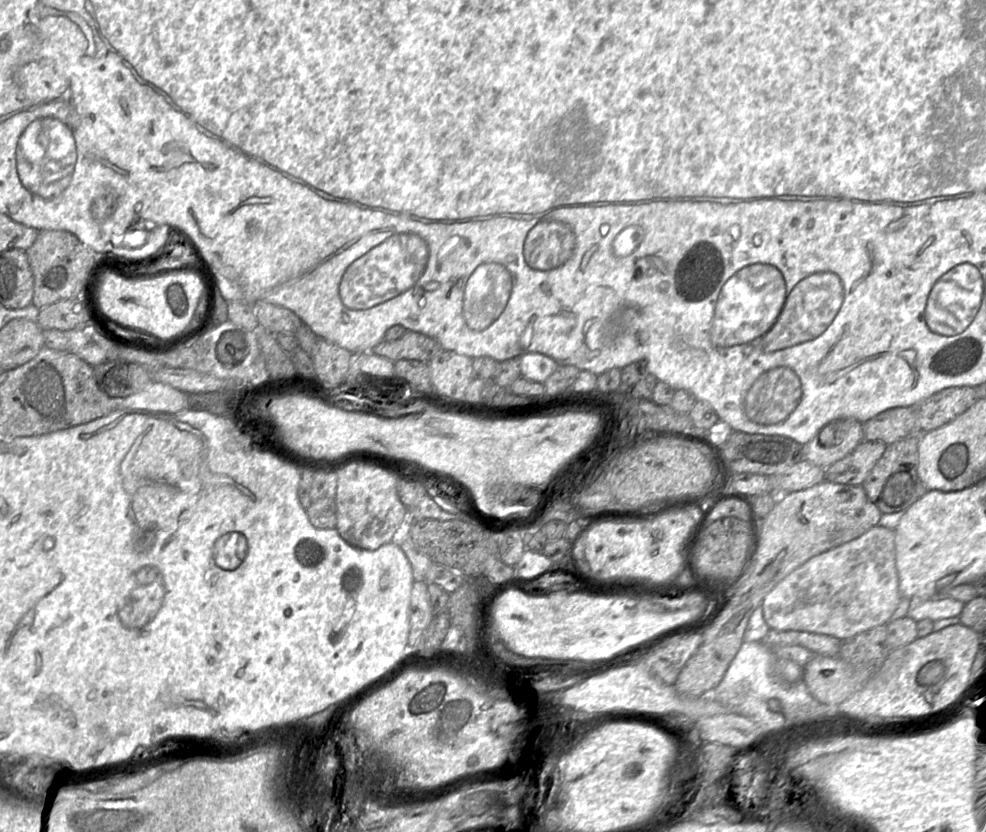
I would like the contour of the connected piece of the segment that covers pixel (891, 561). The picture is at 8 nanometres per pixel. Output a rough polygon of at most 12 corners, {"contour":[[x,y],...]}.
{"contour":[[878,524],[766,595],[770,629],[845,641],[901,599],[894,531]]}

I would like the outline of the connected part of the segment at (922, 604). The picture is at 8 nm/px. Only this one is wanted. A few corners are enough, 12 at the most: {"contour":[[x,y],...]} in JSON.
{"contour":[[943,596],[910,600],[915,622],[955,618],[962,604]]}

